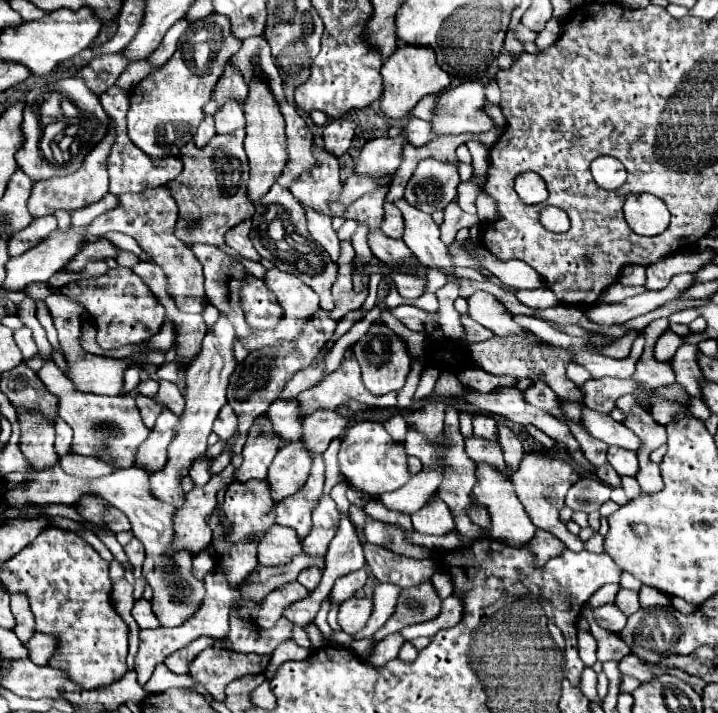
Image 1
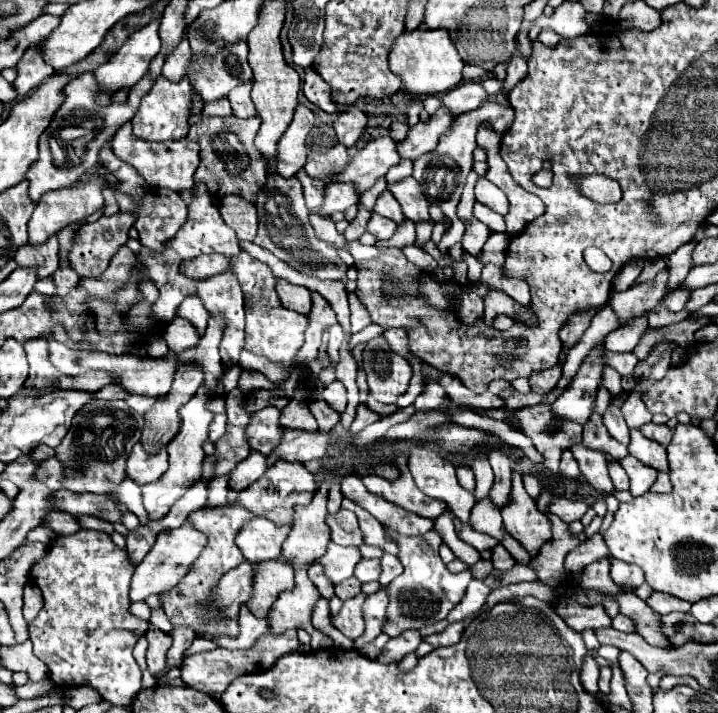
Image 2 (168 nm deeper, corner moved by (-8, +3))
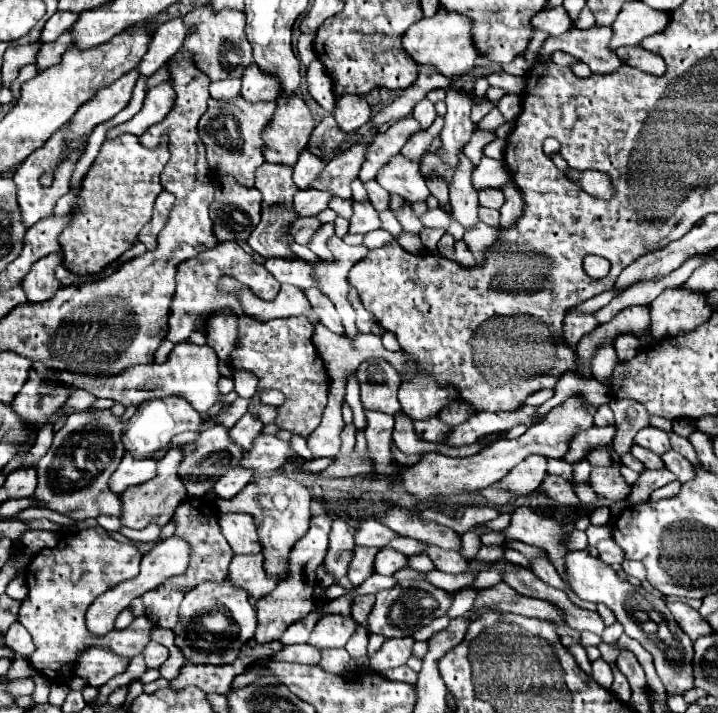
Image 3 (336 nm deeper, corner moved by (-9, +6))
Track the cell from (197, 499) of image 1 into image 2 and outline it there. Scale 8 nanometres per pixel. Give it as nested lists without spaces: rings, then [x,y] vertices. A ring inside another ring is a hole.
[[[189,523],[181,525],[179,529],[157,535],[155,545],[151,547],[151,551],[145,555],[145,559],[137,565],[135,573],[133,573],[133,581],[131,581],[131,589],[129,589],[129,599],[131,603],[135,601],[143,601],[149,595],[159,595],[165,593],[169,589],[173,589],[173,585],[177,585],[181,581],[181,577],[185,577],[185,573],[189,571],[189,565],[201,555],[201,551],[205,549],[205,535],[197,533],[197,529],[193,529]]]

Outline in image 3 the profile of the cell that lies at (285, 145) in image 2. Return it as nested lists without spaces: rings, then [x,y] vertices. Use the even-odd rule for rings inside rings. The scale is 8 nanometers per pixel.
[[[294,94],[286,100],[278,100],[278,108],[270,120],[270,126],[262,134],[266,142],[266,162],[294,166],[298,154],[306,148],[314,126],[316,124],[310,108],[300,96]]]

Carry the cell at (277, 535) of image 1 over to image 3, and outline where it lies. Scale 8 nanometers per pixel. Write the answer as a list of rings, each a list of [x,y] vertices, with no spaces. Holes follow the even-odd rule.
[[[220,514],[220,528],[234,554],[258,554],[262,544],[258,542],[258,530],[250,514]]]

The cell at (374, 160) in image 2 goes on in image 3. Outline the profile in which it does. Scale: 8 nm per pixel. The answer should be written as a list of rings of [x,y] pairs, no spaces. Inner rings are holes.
[[[356,144],[350,150],[336,154],[312,182],[312,188],[332,192],[340,198],[352,198],[350,184],[358,178],[362,162],[366,160],[366,150],[368,144]]]

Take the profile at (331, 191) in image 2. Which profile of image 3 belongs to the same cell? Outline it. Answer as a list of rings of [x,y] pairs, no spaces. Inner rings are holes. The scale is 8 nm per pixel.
[[[300,190],[294,196],[294,210],[298,212],[298,216],[316,216],[318,212],[326,210],[326,206],[330,204],[330,200],[334,198],[334,194],[330,192],[322,192],[322,190]]]

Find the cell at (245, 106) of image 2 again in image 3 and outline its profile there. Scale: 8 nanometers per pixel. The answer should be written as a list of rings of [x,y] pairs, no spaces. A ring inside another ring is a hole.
[[[252,62],[242,76],[240,96],[246,102],[274,102],[278,98],[278,80],[262,74]]]

